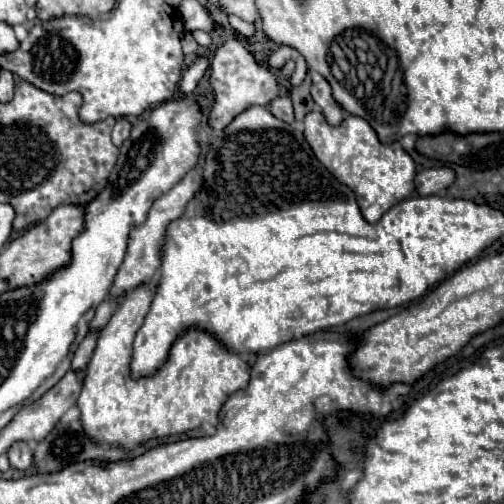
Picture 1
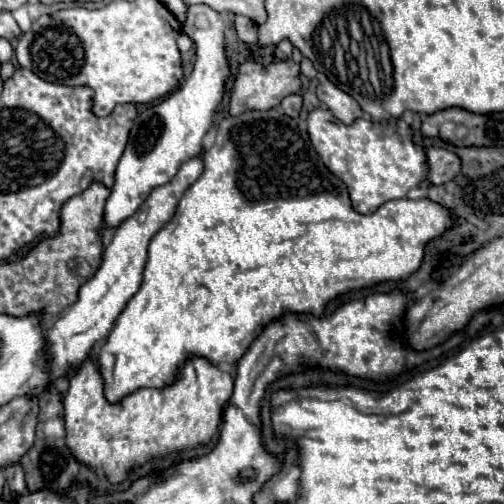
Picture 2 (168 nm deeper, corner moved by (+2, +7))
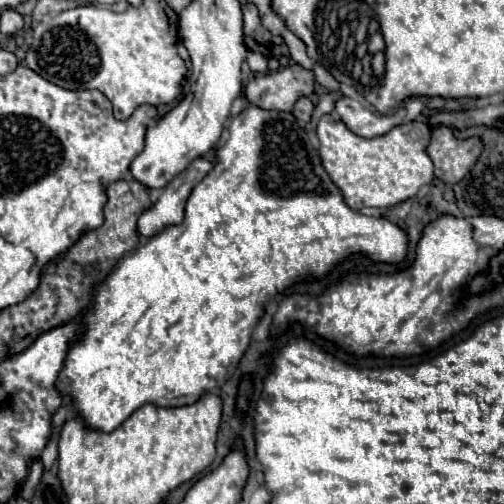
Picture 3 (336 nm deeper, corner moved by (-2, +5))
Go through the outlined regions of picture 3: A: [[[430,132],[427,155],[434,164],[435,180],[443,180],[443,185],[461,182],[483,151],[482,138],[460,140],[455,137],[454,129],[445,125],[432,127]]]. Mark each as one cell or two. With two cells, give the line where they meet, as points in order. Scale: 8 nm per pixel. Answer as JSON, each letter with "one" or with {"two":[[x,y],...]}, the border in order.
{"A":"one"}

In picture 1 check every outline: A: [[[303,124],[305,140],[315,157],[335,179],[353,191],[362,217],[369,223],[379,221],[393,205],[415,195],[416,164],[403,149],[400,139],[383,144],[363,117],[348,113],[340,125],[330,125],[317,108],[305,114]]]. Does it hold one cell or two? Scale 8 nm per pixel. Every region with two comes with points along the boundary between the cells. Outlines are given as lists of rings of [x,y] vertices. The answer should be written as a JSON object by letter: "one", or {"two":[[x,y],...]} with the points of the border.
{"A":"one"}

